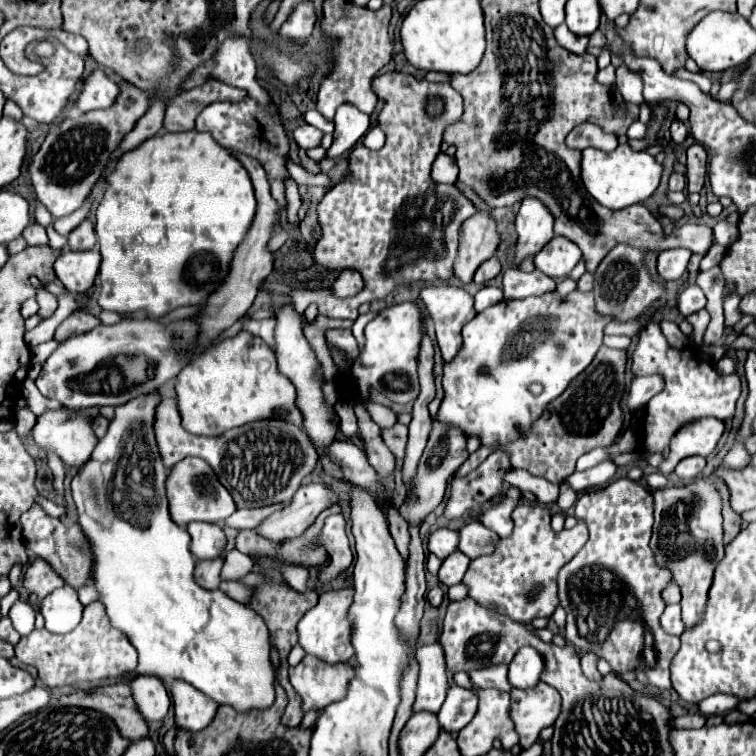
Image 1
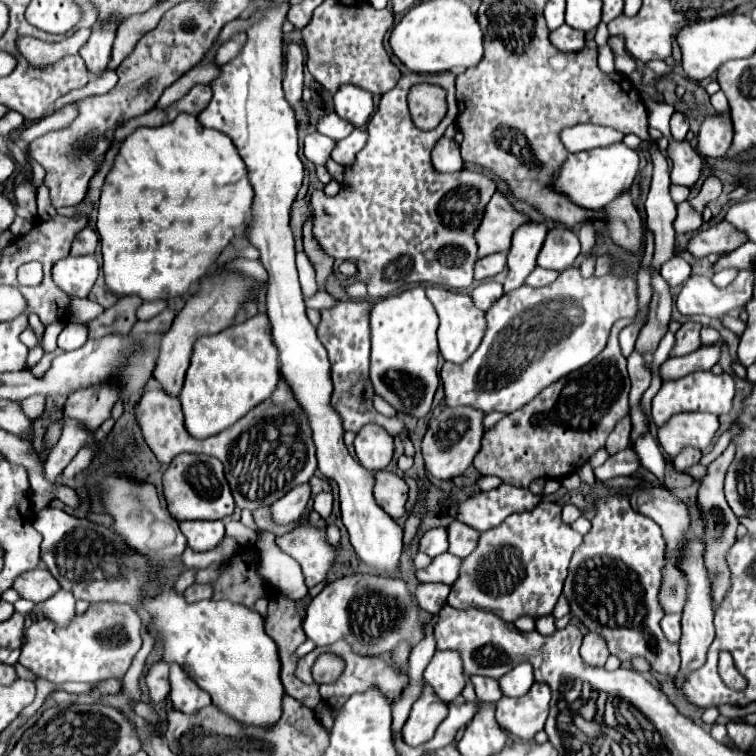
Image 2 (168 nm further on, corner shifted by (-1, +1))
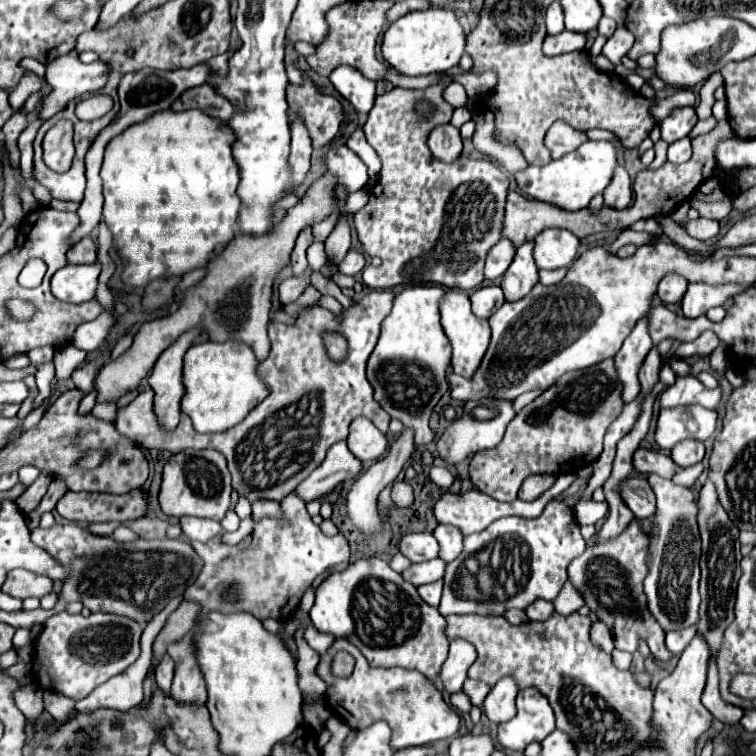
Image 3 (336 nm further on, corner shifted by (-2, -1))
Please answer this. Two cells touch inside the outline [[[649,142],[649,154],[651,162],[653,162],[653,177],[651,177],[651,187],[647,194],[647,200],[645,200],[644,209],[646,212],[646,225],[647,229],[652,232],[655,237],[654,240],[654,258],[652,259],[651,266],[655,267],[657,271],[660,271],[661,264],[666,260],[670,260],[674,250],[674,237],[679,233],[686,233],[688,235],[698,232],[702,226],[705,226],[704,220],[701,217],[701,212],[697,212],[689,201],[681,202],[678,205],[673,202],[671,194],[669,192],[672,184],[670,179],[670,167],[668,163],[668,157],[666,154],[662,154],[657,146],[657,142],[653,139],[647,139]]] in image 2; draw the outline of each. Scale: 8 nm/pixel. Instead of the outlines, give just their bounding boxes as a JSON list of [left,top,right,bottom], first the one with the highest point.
[[644,139,677,271],[674,201,705,235]]

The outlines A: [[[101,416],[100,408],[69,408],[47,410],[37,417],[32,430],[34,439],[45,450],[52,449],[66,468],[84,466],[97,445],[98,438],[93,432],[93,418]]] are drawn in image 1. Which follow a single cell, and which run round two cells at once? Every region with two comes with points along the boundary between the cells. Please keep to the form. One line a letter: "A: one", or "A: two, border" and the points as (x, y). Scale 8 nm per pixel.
A: one

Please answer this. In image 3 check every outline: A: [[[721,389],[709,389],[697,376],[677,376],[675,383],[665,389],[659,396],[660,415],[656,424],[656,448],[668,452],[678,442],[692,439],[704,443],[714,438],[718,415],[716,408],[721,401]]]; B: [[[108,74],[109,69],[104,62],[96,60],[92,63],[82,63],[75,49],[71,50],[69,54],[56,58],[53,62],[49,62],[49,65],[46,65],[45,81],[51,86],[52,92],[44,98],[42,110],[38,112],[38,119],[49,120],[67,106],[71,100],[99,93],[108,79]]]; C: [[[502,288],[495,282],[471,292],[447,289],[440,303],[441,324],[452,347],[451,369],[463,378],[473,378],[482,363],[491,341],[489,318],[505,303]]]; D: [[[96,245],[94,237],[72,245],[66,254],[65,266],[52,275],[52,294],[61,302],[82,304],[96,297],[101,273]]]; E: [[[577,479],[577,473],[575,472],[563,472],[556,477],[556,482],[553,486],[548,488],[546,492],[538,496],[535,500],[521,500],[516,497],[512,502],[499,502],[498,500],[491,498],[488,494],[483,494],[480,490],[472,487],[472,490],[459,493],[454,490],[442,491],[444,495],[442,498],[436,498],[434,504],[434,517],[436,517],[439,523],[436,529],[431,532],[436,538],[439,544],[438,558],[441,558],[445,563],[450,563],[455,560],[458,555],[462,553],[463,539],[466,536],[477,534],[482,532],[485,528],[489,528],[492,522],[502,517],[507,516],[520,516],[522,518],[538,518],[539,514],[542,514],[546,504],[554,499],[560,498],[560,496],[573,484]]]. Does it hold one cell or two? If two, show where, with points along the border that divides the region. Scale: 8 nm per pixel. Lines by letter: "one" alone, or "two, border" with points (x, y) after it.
A: two, border (661, 408), (697, 403), (715, 411)
B: one
C: two, border (469, 292), (468, 298), (472, 312), (478, 317), (488, 319)
D: two, border (66, 262), (74, 264), (97, 262)
E: two, border (439, 524), (450, 523), (465, 536)

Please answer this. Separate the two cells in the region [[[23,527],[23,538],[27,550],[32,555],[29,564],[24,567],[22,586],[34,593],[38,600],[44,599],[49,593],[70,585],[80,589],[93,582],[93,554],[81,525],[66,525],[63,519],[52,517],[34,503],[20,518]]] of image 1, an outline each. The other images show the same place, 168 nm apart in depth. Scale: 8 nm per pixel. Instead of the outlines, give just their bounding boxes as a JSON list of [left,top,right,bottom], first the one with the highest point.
[[20,503,93,589],[22,558,65,600]]

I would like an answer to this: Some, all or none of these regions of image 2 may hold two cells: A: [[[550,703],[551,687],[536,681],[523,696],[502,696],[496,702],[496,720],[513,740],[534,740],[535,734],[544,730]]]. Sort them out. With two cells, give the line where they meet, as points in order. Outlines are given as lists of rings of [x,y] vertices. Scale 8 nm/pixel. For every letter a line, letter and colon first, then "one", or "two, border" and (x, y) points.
A: one

